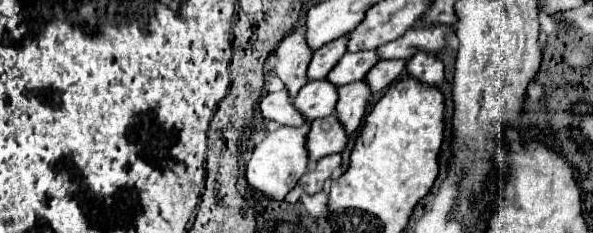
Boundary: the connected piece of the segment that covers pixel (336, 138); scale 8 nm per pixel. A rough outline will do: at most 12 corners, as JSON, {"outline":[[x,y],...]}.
{"outline":[[334,115],[306,135],[308,161],[342,153],[346,133]]}

